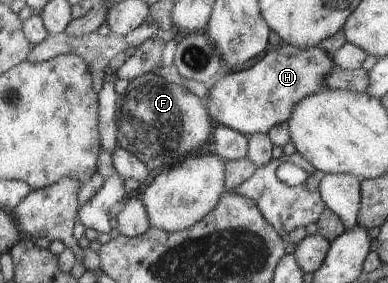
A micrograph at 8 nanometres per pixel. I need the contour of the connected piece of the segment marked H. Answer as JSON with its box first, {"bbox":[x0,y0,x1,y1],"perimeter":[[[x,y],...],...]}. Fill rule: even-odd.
{"bbox":[206,43,335,136],"perimeter":[[[281,43],[249,69],[225,74],[214,79],[209,85],[206,98],[209,115],[219,125],[230,127],[244,136],[267,134],[278,123],[287,122],[294,107],[306,96],[325,89],[325,79],[335,65],[331,55],[317,47],[302,50]]]}

